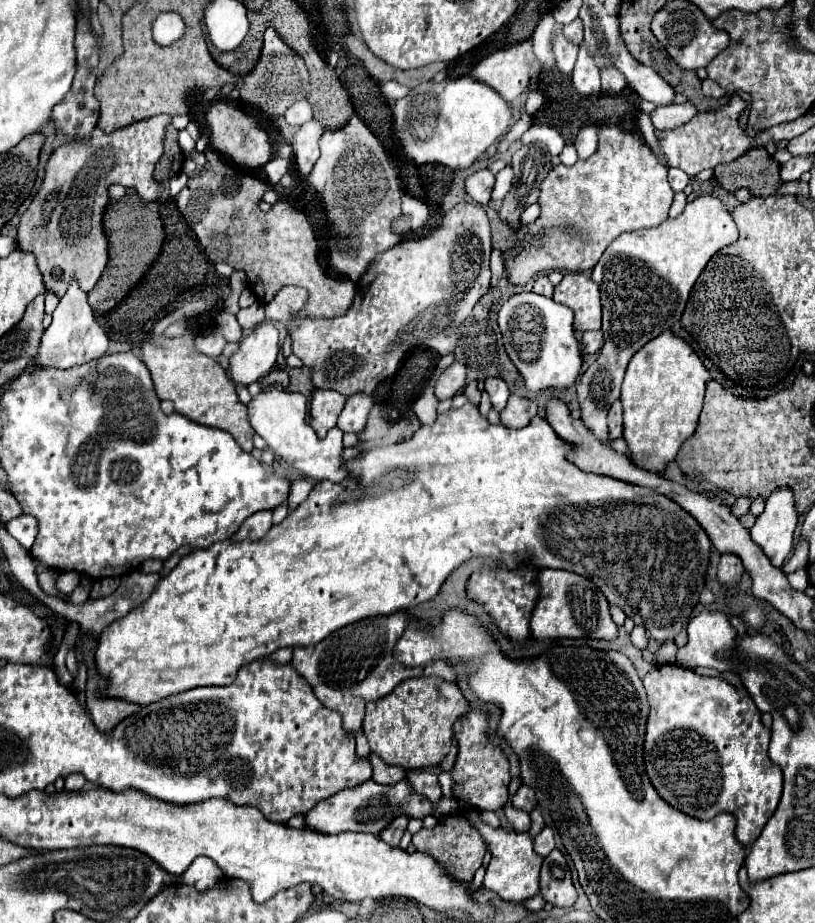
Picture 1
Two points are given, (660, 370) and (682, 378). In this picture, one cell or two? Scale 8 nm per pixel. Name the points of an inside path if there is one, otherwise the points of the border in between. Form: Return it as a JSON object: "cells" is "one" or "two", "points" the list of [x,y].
{"cells":"one","points":[[672,369]]}

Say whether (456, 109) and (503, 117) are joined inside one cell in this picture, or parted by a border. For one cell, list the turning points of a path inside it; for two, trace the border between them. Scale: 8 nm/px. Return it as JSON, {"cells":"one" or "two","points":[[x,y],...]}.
{"cells":"one","points":[[482,107]]}

